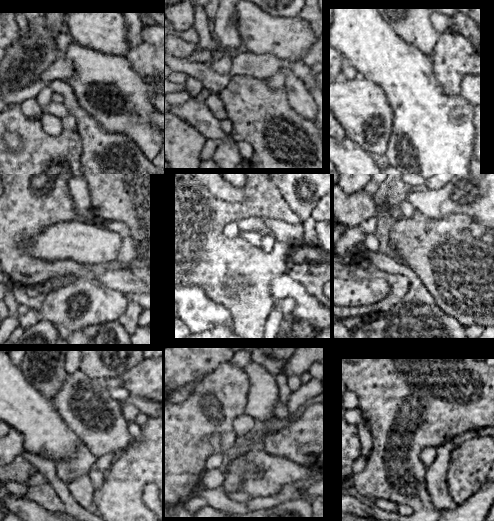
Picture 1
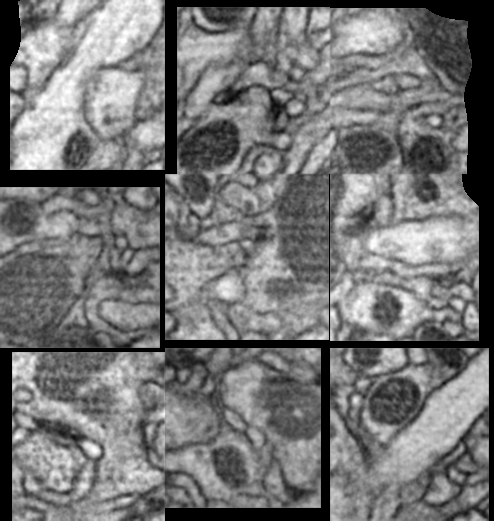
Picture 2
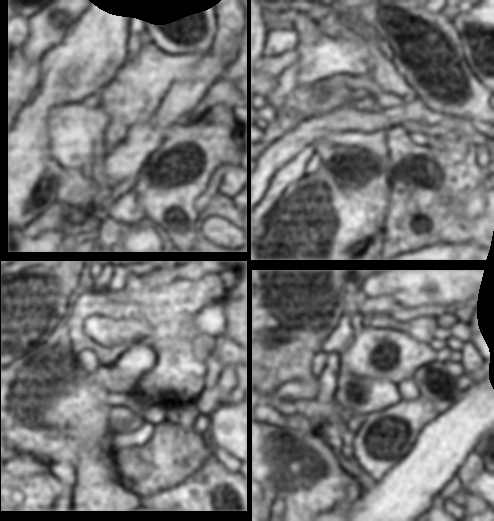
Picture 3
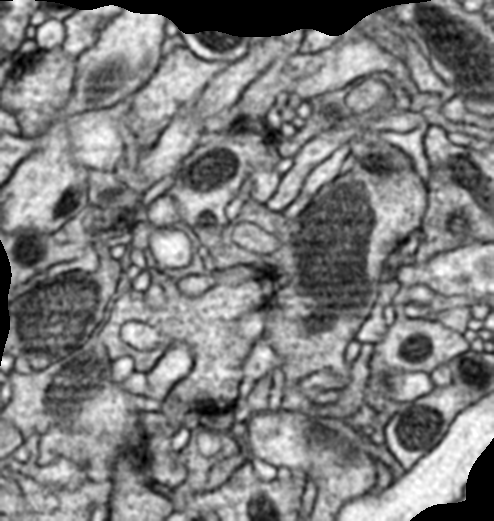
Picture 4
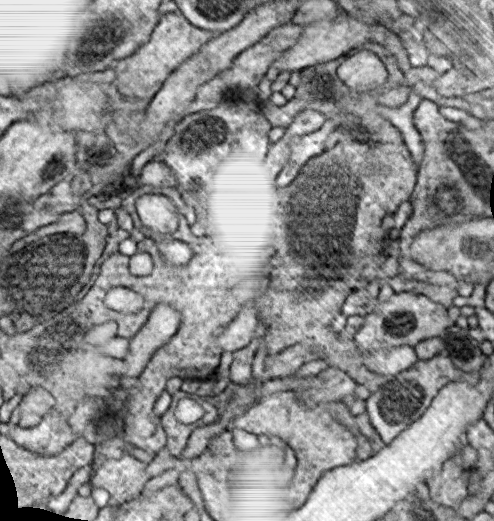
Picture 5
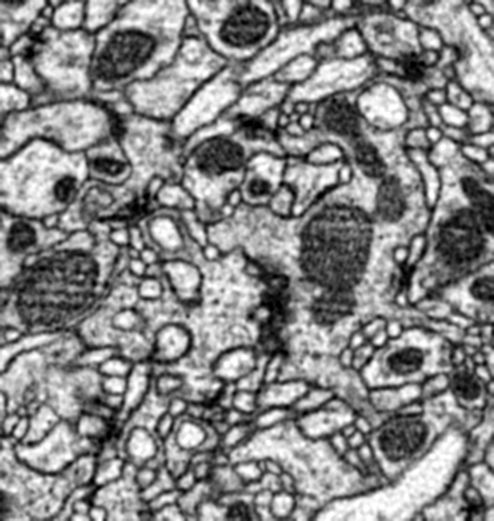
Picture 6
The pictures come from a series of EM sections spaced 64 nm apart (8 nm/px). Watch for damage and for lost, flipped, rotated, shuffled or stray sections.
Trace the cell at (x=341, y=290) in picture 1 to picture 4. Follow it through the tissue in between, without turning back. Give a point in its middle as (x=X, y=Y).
(x=142, y=337)

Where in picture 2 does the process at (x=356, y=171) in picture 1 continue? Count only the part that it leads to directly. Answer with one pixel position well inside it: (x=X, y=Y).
(x=155, y=133)

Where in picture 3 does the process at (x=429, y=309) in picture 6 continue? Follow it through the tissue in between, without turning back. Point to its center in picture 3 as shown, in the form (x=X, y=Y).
(x=382, y=305)

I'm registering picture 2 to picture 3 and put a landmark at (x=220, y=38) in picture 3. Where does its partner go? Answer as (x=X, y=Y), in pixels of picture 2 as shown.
(x=259, y=19)

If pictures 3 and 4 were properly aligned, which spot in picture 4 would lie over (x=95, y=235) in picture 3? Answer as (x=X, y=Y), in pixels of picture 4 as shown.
(x=126, y=240)

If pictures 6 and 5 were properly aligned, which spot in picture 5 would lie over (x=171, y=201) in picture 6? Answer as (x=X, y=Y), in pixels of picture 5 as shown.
(x=157, y=178)

